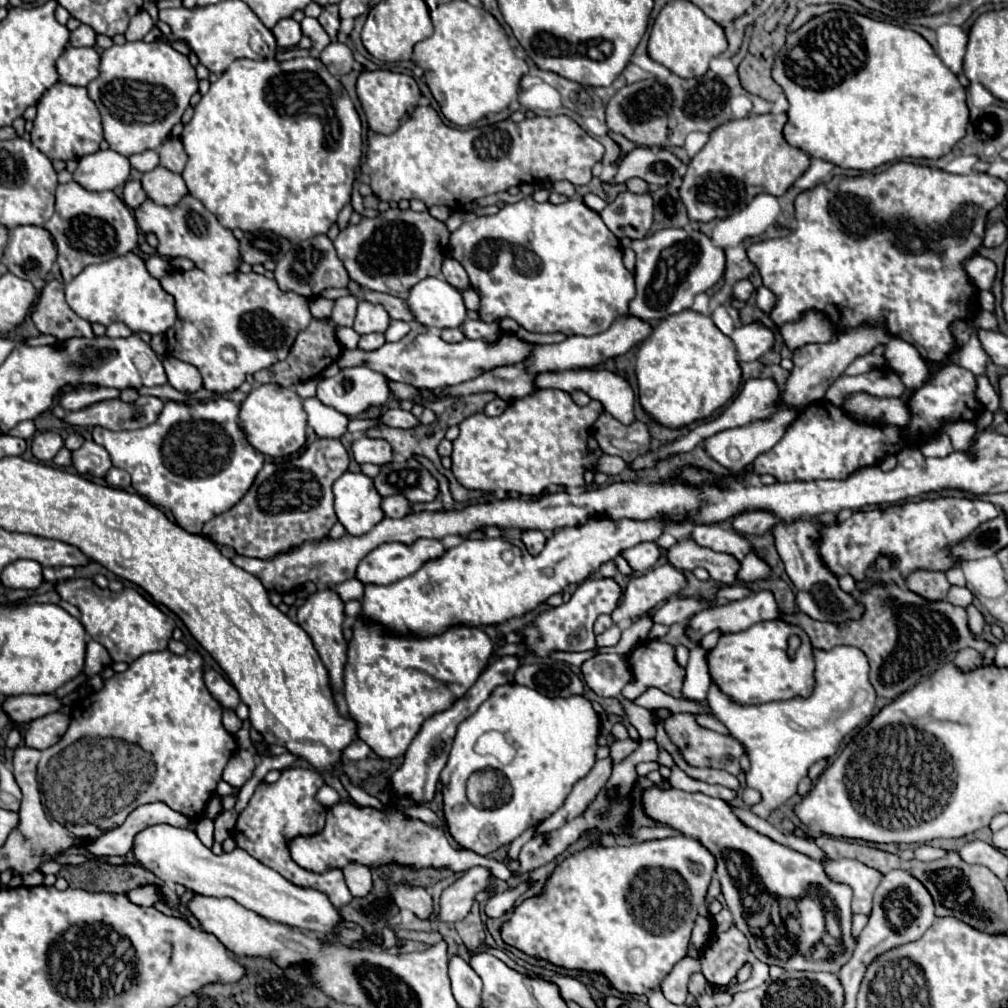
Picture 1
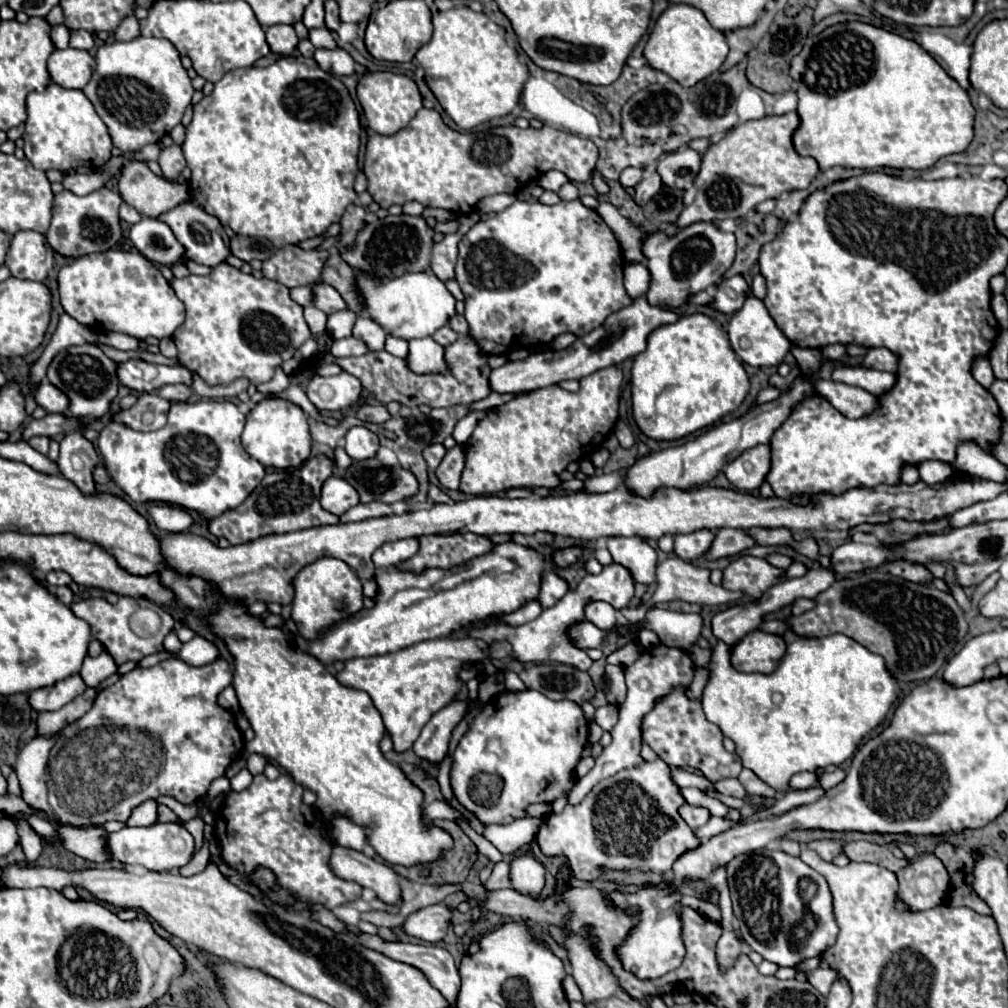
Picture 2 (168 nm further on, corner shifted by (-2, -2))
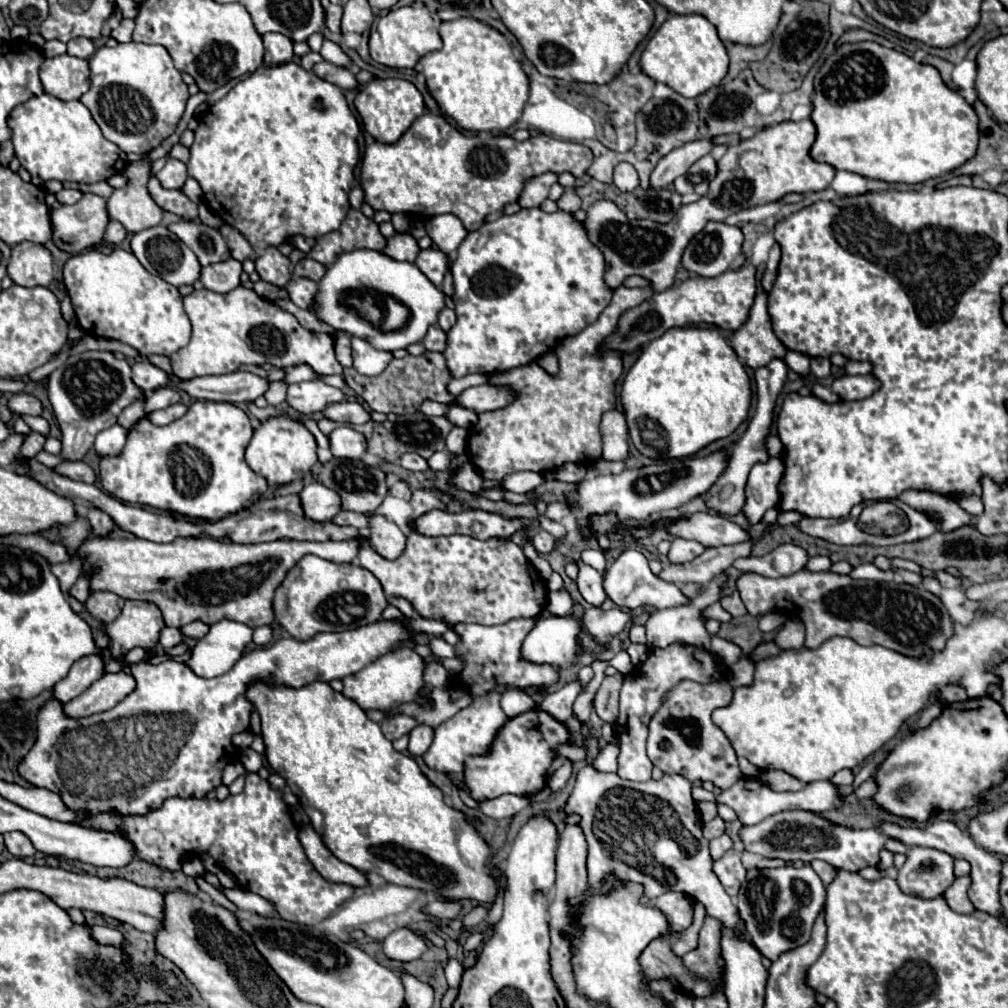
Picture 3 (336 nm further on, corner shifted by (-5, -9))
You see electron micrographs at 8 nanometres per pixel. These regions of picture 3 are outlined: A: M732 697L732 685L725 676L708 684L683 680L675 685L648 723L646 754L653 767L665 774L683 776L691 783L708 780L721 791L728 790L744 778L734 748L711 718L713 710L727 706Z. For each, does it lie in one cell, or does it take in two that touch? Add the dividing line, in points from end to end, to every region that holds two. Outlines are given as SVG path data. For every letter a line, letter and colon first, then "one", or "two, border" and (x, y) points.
A: one

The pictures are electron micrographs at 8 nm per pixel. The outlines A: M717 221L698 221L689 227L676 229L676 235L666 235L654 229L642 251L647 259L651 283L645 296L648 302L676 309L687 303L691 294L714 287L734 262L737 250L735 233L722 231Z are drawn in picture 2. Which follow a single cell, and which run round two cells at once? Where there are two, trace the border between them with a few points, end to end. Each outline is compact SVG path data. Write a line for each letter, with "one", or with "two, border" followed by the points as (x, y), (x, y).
A: one

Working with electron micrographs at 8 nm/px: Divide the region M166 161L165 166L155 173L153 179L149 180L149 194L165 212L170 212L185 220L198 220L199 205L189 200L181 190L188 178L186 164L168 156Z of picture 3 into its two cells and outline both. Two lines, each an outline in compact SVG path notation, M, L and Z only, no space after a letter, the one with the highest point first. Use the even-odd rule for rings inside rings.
M167 156L167 163L159 172L155 173L163 188L181 189L188 178L188 168L186 164L175 158Z
M156 176L148 182L149 194L165 212L196 221L199 219L199 205L189 200L181 189L168 189L161 186Z

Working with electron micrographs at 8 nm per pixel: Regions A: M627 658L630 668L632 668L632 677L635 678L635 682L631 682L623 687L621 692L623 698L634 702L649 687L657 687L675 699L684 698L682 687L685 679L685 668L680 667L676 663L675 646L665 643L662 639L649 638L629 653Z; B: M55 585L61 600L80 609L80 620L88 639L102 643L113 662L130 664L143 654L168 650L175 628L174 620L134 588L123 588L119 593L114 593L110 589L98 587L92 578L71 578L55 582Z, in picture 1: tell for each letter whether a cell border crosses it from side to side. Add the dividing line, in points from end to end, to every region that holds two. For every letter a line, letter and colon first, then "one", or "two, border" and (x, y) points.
A: one
B: one

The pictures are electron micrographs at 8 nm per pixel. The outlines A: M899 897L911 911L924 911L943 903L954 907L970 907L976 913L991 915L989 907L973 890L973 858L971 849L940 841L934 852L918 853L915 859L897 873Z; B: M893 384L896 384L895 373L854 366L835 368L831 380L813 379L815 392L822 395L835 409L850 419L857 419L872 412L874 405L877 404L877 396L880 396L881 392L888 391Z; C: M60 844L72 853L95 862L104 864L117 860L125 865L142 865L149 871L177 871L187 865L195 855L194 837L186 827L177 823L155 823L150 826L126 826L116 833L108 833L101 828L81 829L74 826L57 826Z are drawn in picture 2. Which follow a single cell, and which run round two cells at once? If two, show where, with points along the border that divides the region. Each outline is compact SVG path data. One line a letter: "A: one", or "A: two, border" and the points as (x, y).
A: two, border (933, 852), (949, 874), (950, 892), (946, 900), (947, 902)
B: two, border (831, 380), (859, 386), (876, 396)
C: two, border (107, 832), (103, 840), (104, 852), (111, 859)

